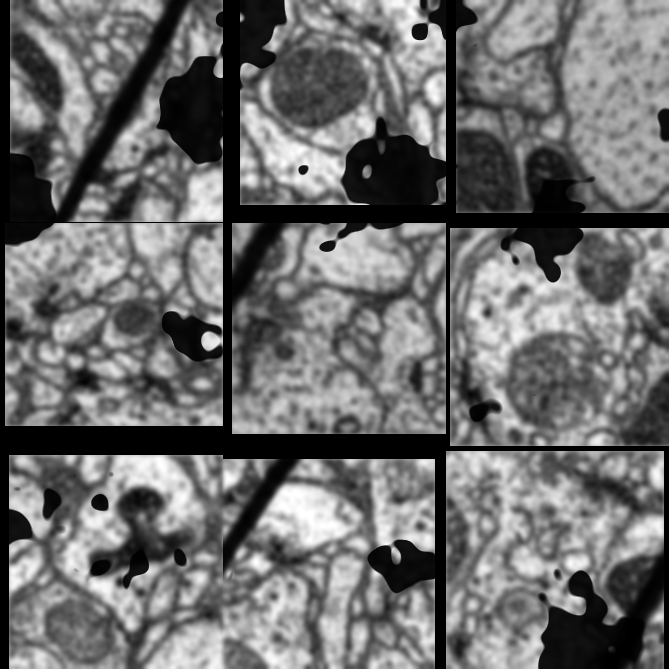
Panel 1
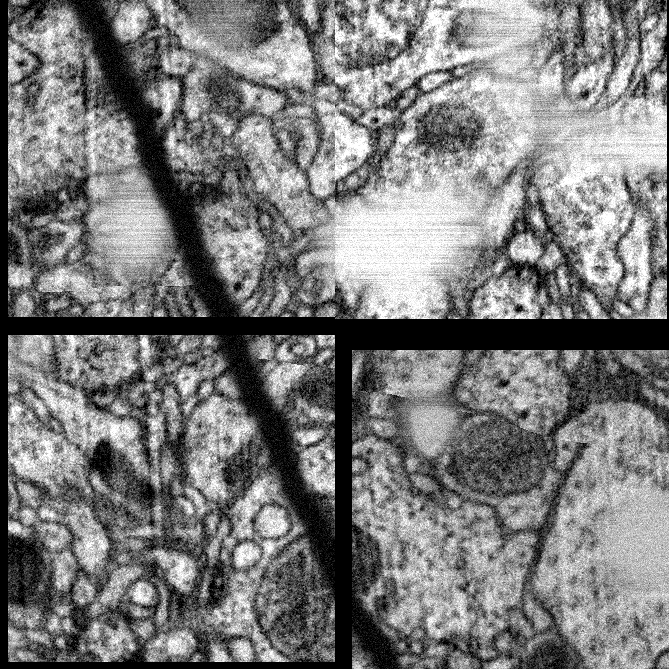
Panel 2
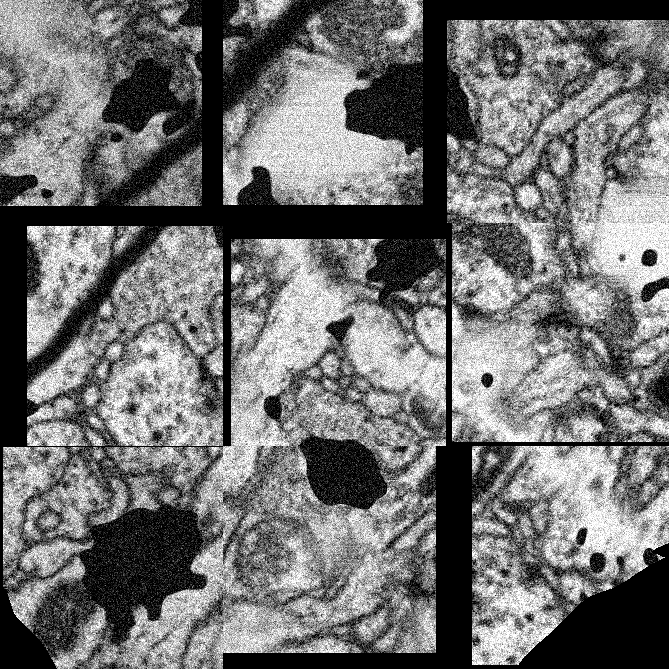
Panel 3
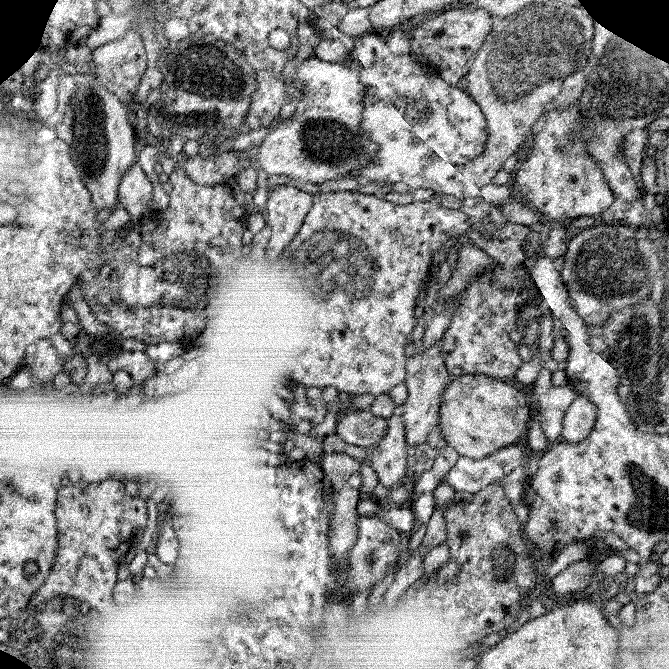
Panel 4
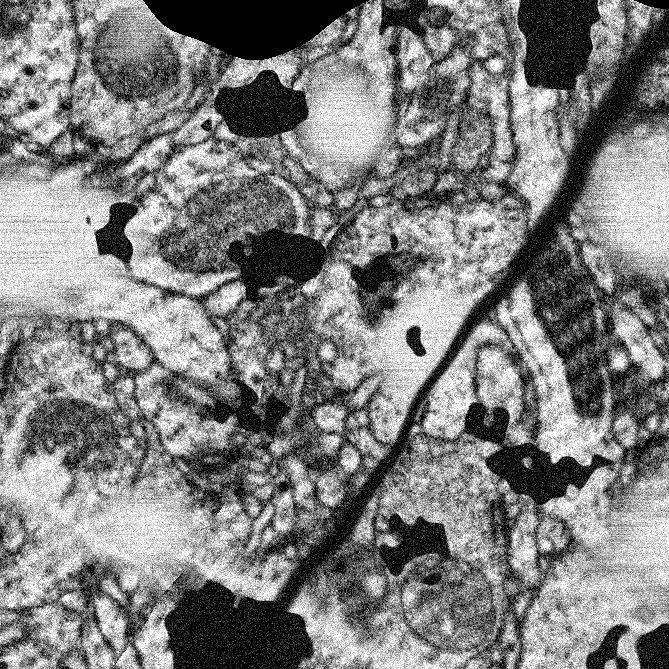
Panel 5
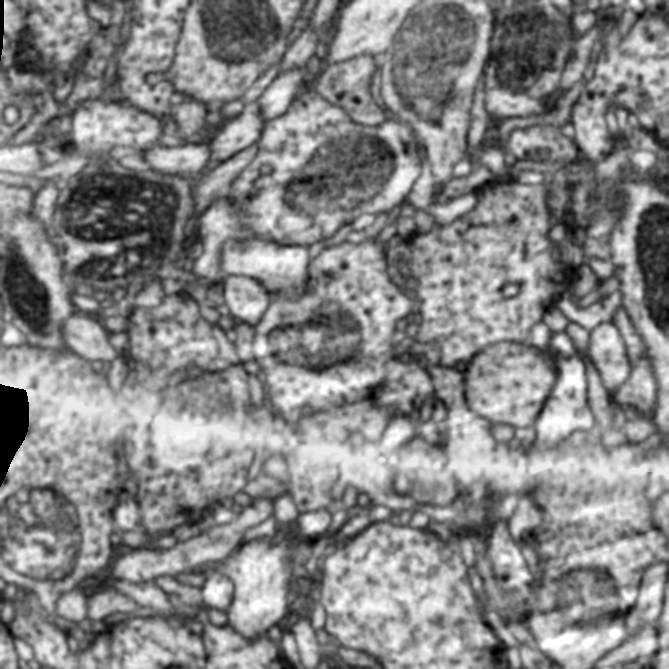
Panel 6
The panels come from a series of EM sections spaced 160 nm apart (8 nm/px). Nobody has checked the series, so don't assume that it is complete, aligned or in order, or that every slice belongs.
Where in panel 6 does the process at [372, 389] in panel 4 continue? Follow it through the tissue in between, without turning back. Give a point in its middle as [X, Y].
[329, 359]

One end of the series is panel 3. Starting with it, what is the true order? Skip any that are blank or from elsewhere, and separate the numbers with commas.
3, 5, 6, 4, 1, 2

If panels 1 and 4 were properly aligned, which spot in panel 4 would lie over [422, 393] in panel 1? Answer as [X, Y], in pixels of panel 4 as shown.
[109, 575]

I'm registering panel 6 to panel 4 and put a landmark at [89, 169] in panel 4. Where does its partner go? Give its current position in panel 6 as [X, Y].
[67, 354]

